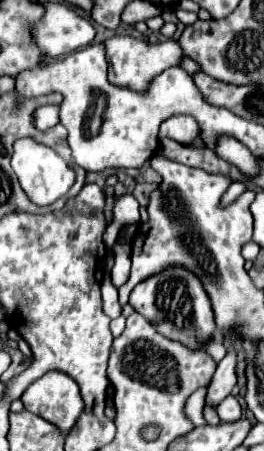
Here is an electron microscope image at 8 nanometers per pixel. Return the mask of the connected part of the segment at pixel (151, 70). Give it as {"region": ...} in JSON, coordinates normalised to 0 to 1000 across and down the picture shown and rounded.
{"region":[[[462,78],[402,86],[394,109],[402,109],[402,131],[409,131],[409,144],[417,144],[417,157],[424,157],[417,180],[432,188],[492,193],[492,197],[515,197],[515,202],[545,202],[561,193],[561,175],[591,171],[598,162],[614,162],[621,153],[636,153],[652,144],[674,144],[682,126],[697,122],[682,100],[667,91],[652,91],[652,86],[568,100],[568,95],[538,91],[538,86],[462,82]]]}

